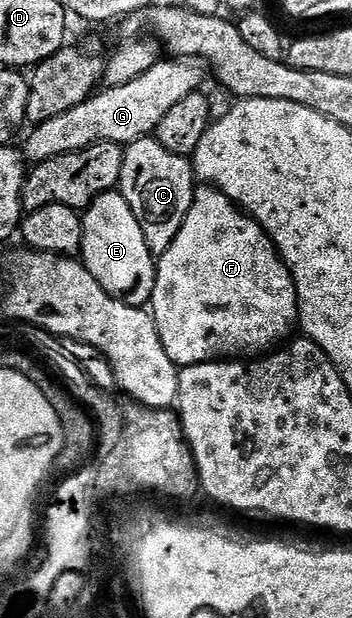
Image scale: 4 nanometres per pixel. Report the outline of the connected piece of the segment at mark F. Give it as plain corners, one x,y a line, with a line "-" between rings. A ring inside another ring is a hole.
202,184
195,191
191,211
187,211
187,219
183,219
183,227
179,227
179,235
175,235
175,243
171,243
156,262
151,312
159,339
178,367
222,359
253,359
272,350
280,337
288,338
288,333
298,328
297,288
293,272
285,266
277,246
261,224
223,195
223,191
211,185

